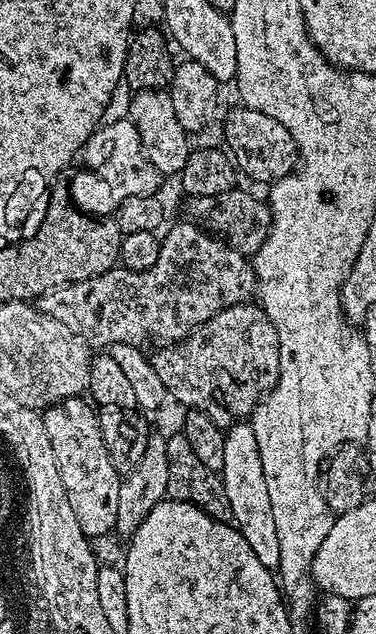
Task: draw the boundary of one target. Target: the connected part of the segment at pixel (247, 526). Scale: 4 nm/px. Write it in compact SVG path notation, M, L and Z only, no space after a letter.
M238 421L225 431L223 445L223 469L219 472L227 489L227 501L232 522L251 545L255 557L263 565L276 569L279 565L279 533L275 529L275 517L271 514L271 496L267 494L267 481L263 477L263 461L259 457L262 440L253 432L252 422Z

